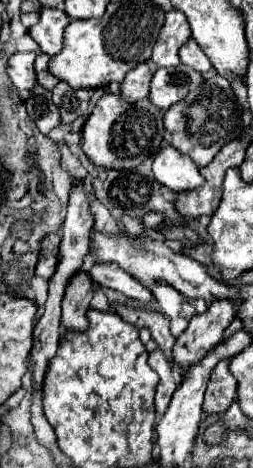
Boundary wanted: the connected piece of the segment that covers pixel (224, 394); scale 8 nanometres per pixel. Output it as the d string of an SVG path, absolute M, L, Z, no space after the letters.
M225 358L211 372L209 386L205 392L203 412L223 414L229 408L229 404L233 402L235 394L237 394L237 380L229 372L229 358Z

